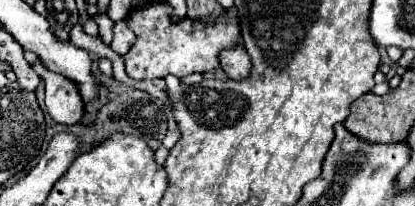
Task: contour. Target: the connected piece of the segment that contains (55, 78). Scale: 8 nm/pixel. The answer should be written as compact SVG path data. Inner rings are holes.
M41 62L31 64L31 68L43 78L47 86L45 104L47 104L47 112L51 114L51 118L65 126L79 124L81 118L85 116L85 102L79 94L79 88L69 78L47 70Z

